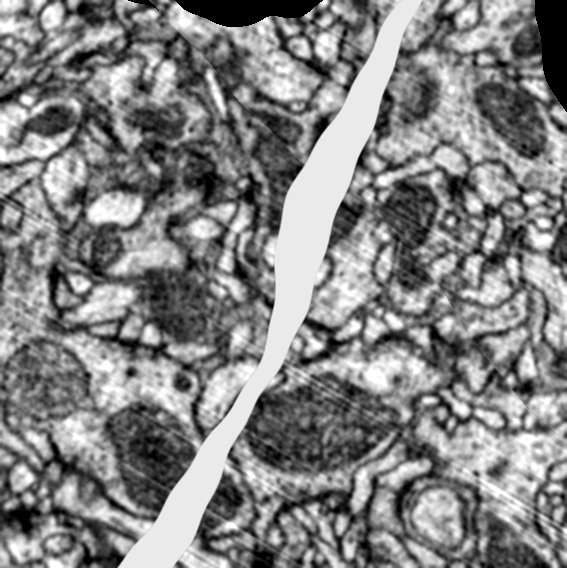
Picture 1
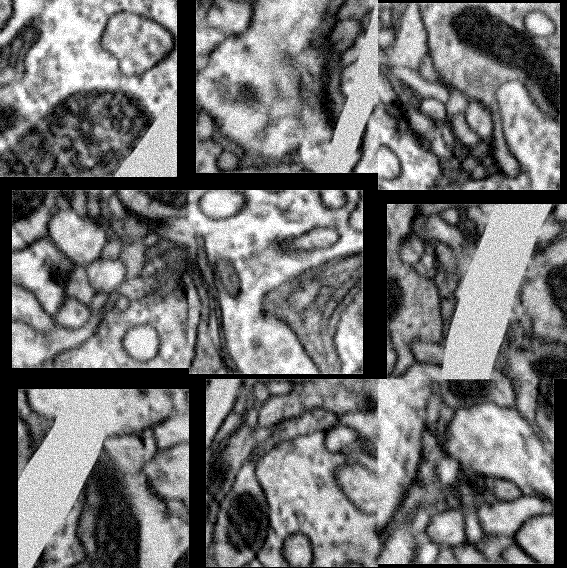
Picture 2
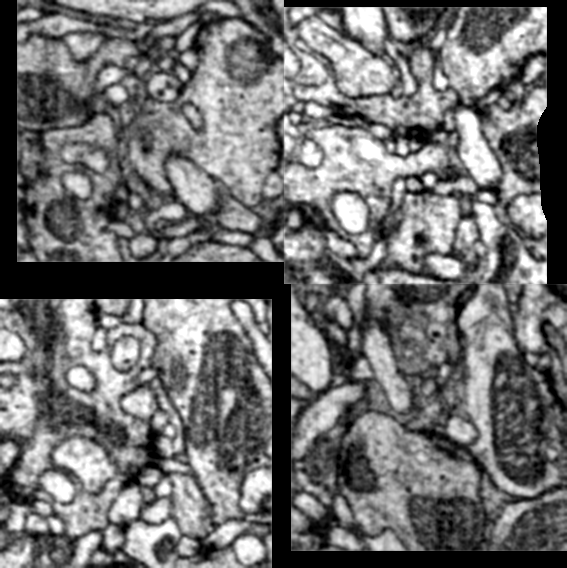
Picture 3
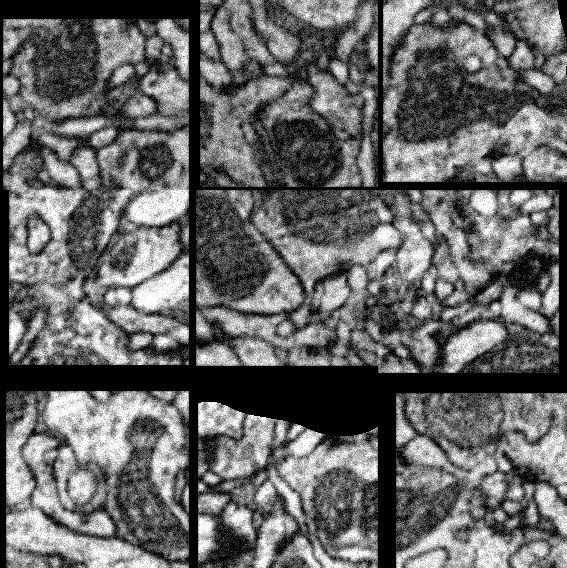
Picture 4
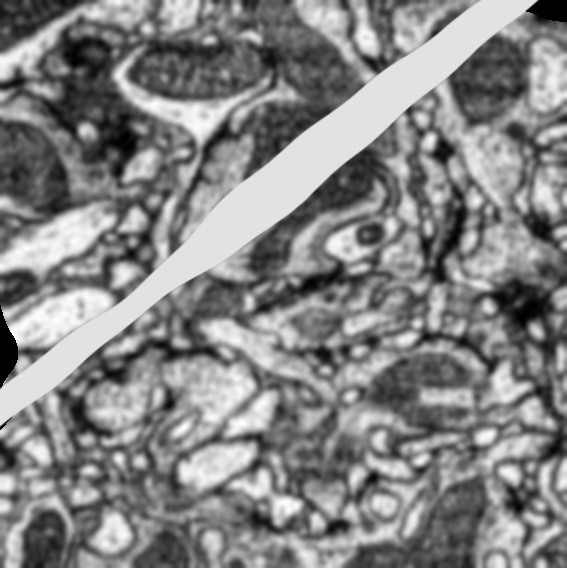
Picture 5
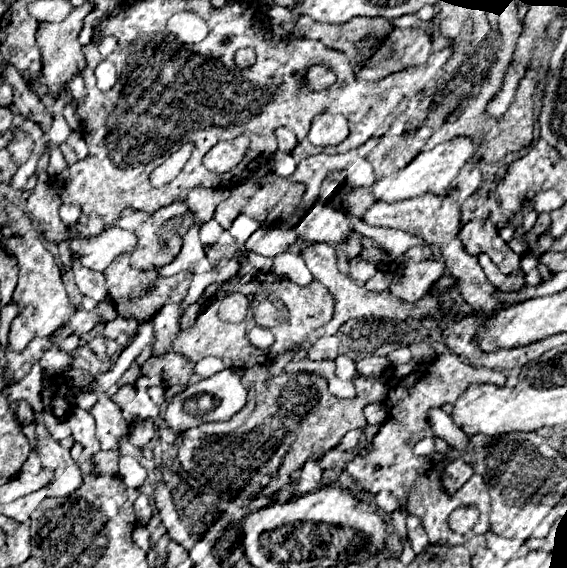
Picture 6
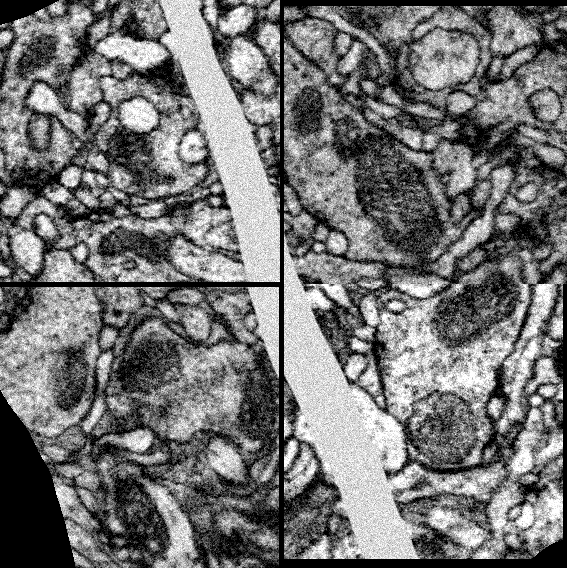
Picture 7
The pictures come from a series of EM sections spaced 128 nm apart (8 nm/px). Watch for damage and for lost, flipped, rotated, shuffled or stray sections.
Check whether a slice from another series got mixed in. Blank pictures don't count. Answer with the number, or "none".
2

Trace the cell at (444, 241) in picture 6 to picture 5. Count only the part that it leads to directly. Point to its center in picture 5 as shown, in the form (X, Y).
(260, 417)

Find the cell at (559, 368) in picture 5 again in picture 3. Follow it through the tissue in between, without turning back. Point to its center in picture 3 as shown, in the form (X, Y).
(223, 536)

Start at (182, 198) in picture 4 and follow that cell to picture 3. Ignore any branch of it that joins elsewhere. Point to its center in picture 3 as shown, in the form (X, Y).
(374, 343)

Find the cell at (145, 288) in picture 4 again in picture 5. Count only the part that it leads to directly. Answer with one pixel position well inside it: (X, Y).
(57, 317)

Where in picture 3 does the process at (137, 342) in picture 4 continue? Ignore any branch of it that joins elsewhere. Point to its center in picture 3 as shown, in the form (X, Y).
(322, 414)

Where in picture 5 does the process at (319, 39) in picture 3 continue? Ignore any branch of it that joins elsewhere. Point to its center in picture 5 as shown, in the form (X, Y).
(308, 30)

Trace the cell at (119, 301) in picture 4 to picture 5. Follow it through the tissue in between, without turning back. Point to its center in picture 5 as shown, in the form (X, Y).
(137, 220)

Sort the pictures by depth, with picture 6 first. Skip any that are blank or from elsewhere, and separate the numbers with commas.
6, 5, 3, 7, 1, 4

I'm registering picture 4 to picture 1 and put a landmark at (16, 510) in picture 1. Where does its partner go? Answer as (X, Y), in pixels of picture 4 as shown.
(477, 522)

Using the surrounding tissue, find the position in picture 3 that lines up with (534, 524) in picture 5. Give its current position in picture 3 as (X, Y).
(93, 517)

